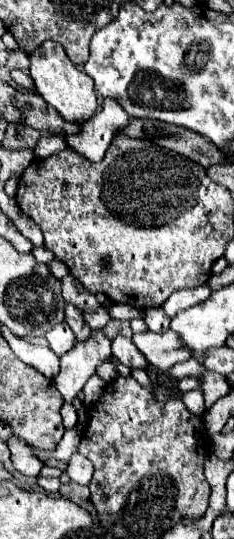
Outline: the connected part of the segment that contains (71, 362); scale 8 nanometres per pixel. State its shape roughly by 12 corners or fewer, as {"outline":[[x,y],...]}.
{"outline":[[92,340],[60,356],[54,386],[72,402],[96,366],[110,356],[110,340]]}

